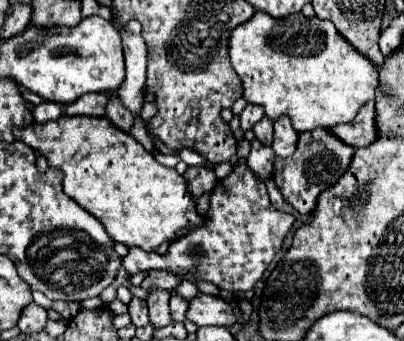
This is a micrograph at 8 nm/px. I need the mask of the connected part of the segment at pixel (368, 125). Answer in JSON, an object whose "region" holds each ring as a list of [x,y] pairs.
{"region":[[[368,102],[368,106],[364,106],[364,110],[360,110],[360,114],[356,116],[356,122],[336,126],[336,128],[332,128],[332,132],[340,140],[344,140],[346,144],[350,144],[354,148],[362,148],[362,146],[376,142],[378,140],[378,128],[376,128],[374,102]]]}

